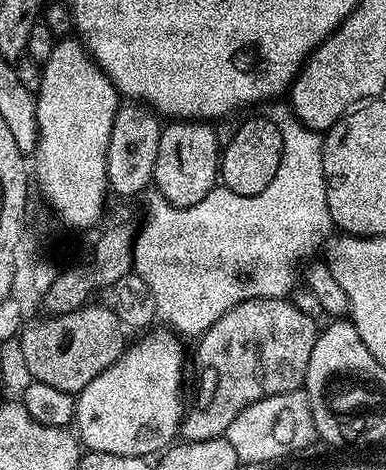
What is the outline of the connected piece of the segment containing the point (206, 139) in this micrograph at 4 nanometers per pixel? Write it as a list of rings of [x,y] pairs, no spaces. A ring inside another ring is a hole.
[[[203,120],[168,121],[159,132],[154,189],[177,208],[197,204],[215,189],[220,177],[220,161],[221,149],[214,125]]]

